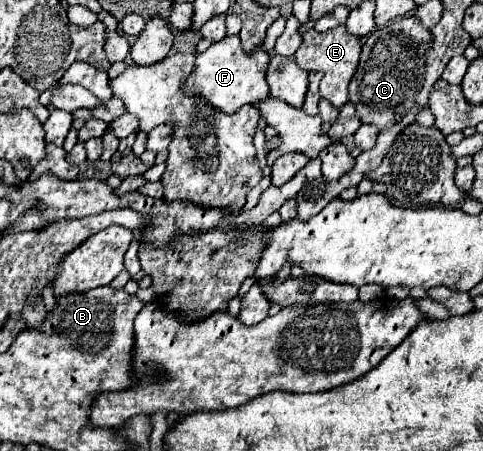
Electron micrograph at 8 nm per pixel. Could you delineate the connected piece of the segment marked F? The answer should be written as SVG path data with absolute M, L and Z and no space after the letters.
M227 35L225 39L213 43L207 51L197 55L195 71L189 75L185 91L189 91L189 95L195 93L205 97L213 107L225 113L235 113L239 107L247 103L253 105L269 95L269 87L265 81L265 69L269 59L271 55L263 45L257 47L257 51L243 51L241 39L237 35Z

